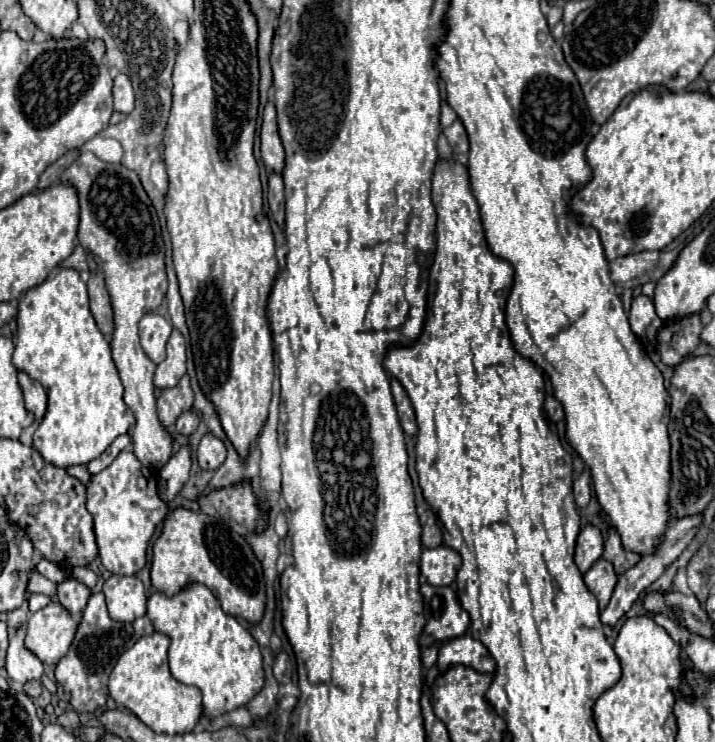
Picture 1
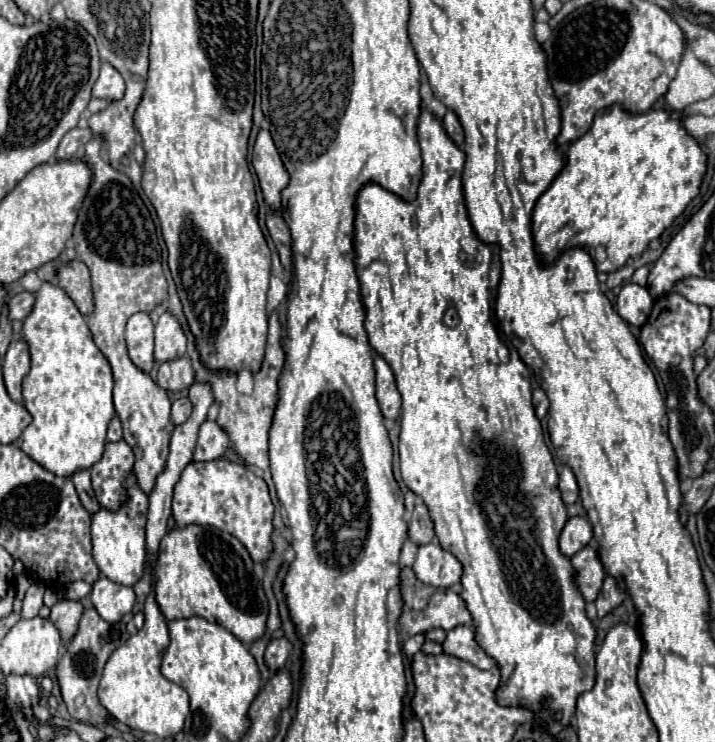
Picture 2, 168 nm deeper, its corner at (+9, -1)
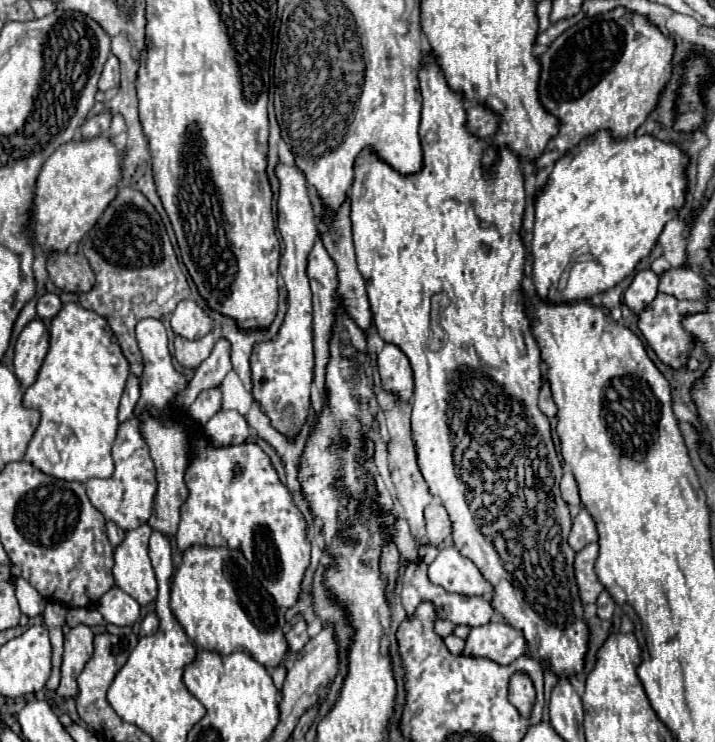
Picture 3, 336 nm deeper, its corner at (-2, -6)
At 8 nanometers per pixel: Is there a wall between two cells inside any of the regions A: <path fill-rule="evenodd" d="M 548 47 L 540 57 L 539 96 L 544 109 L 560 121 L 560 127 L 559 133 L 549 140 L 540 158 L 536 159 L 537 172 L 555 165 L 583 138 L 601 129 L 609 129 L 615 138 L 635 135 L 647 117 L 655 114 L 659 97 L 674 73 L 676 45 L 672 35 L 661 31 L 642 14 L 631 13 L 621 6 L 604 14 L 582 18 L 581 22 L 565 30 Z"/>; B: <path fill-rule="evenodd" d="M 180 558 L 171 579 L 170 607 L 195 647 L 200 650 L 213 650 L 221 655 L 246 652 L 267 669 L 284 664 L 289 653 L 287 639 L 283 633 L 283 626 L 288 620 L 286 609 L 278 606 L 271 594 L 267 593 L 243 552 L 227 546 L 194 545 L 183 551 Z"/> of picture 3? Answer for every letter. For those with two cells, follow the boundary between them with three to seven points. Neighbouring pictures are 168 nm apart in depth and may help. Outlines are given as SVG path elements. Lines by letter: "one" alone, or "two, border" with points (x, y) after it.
A: one
B: one

